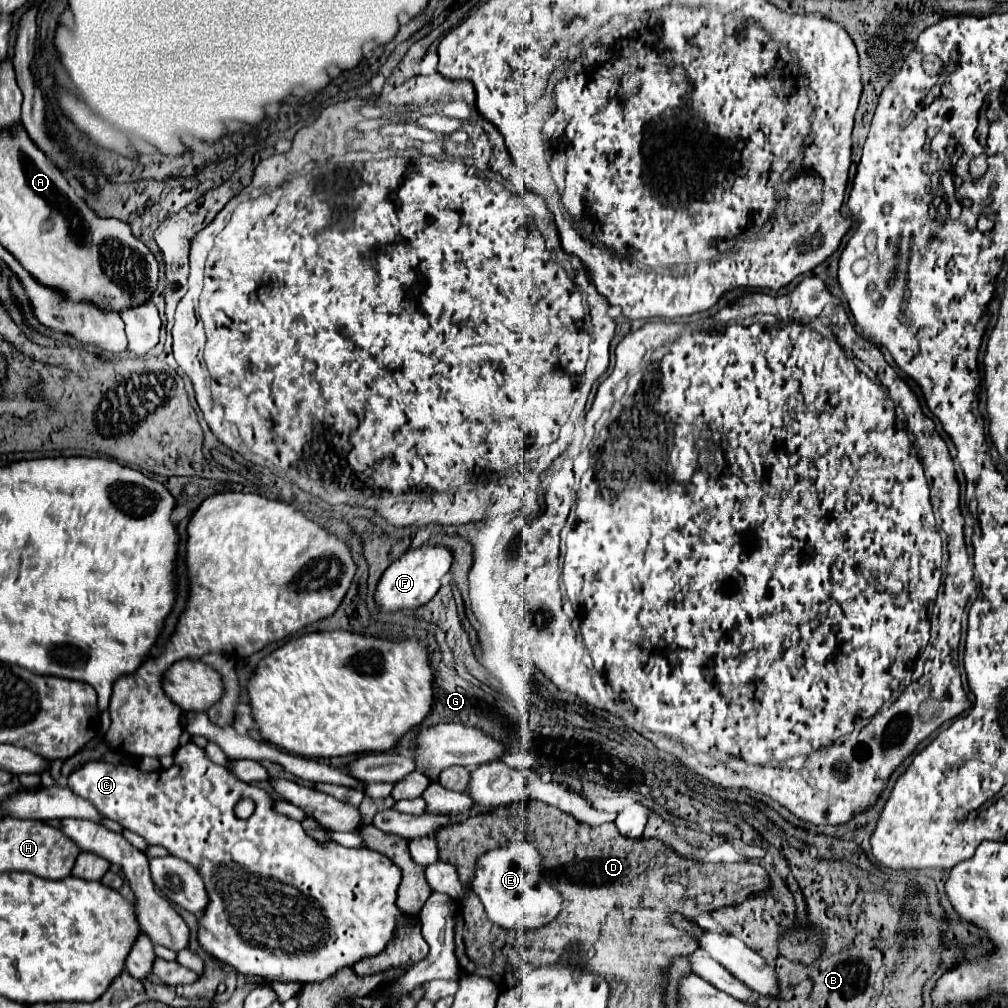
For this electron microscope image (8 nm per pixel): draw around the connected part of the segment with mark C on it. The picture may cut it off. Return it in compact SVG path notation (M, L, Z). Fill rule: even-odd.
M187 743L187 745L179 747L177 753L173 755L173 765L169 769L159 769L153 773L145 773L135 765L113 765L113 763L105 763L105 761L87 763L85 767L81 767L69 775L69 789L73 789L73 793L91 801L107 819L117 821L125 829L141 835L149 845L163 845L165 849L169 849L171 855L185 859L201 873L211 901L209 901L203 917L199 919L199 943L203 945L203 949L207 953L211 953L219 961L231 965L233 969L237 969L243 975L255 975L255 977L261 977L263 981L279 981L279 983L299 983L299 985L321 983L321 981L329 979L333 973L337 973L339 969L353 967L357 961L361 961L365 957L375 957L377 953L381 953L395 939L393 937L395 929L403 923L405 913L395 903L397 887L401 883L401 869L397 865L393 865L391 859L387 859L385 855L381 855L377 851L369 851L369 849L347 849L339 843L333 843L333 845L327 843L323 847L323 845L315 843L309 835L305 835L299 821L293 821L273 809L273 797L265 789L261 789L257 785L249 785L249 783L237 779L227 767L221 767L221 765L209 761L205 749L197 747L195 743ZM243 797L253 799L257 805L255 813L247 821L237 819L233 813L235 803Z

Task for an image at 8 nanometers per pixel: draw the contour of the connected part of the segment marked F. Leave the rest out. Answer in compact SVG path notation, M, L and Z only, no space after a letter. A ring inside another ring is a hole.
M421 545L403 553L389 569L381 575L377 585L375 599L383 611L399 611L399 609L417 609L433 599L433 595L441 587L441 577L451 569L453 555L443 545Z

